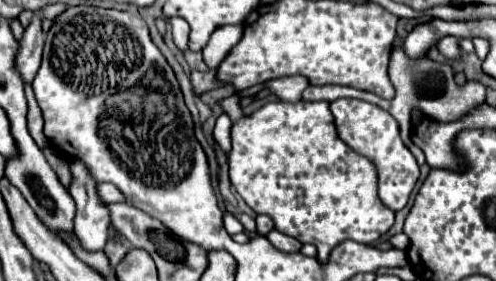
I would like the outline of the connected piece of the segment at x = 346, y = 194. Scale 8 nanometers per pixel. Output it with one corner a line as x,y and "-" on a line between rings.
268,102
266,106
258,108
254,114
240,118
238,122
234,122
232,126
232,152
228,156
228,164
230,164
230,182
236,188
236,192
242,196
242,200
256,212
256,214
266,214
274,220
276,230
300,240
300,242
310,242
318,248
318,260
326,262
332,248
338,246
344,240
354,240
360,244
372,244
374,240
378,240
382,234
388,232
388,228
392,226
392,210
384,208
378,200
376,194
376,186
374,186
374,164
370,160
362,160
360,154
356,154
354,150
350,150
336,134
336,126
334,126
334,116
330,112
330,102

